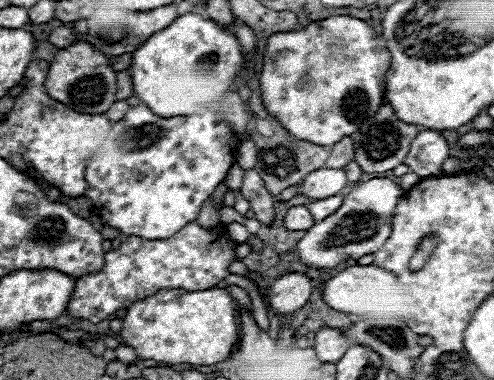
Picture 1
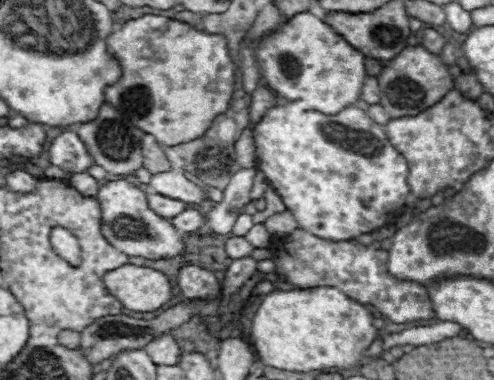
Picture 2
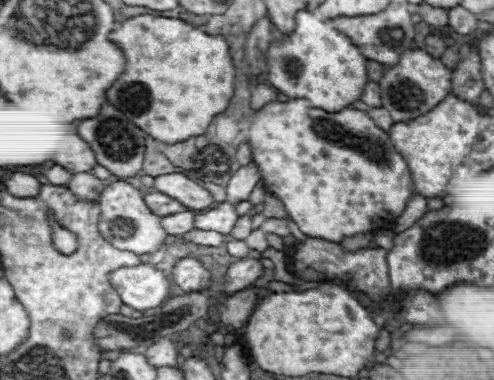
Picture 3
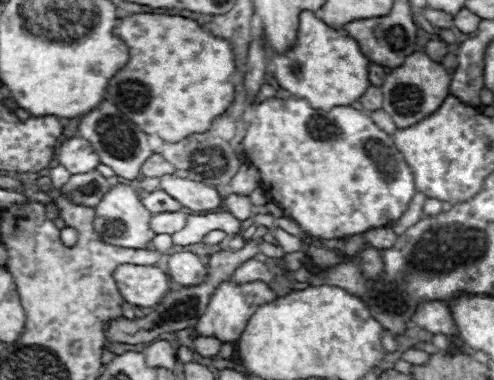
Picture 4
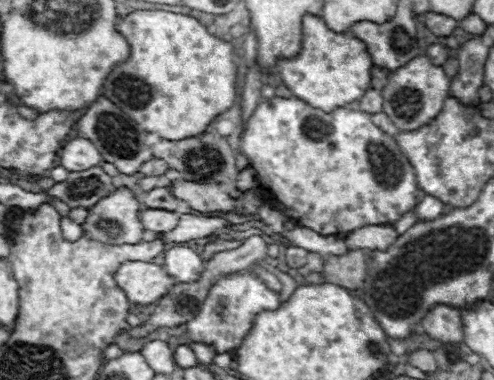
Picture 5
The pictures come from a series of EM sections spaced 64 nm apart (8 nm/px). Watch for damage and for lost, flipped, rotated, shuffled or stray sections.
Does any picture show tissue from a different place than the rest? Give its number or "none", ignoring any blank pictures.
none

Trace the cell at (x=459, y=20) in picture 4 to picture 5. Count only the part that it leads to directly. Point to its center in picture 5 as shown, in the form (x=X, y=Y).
(x=472, y=24)

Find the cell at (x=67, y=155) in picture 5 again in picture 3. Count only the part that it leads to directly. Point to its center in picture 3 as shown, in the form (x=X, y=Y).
(x=73, y=154)

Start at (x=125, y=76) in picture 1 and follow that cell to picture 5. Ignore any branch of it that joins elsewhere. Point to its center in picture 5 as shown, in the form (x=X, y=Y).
(x=373, y=101)

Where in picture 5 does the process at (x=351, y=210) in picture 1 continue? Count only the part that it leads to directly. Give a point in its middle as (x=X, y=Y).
(x=115, y=220)

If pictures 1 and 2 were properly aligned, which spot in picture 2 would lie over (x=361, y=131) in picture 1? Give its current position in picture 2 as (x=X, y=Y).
(x=132, y=131)

